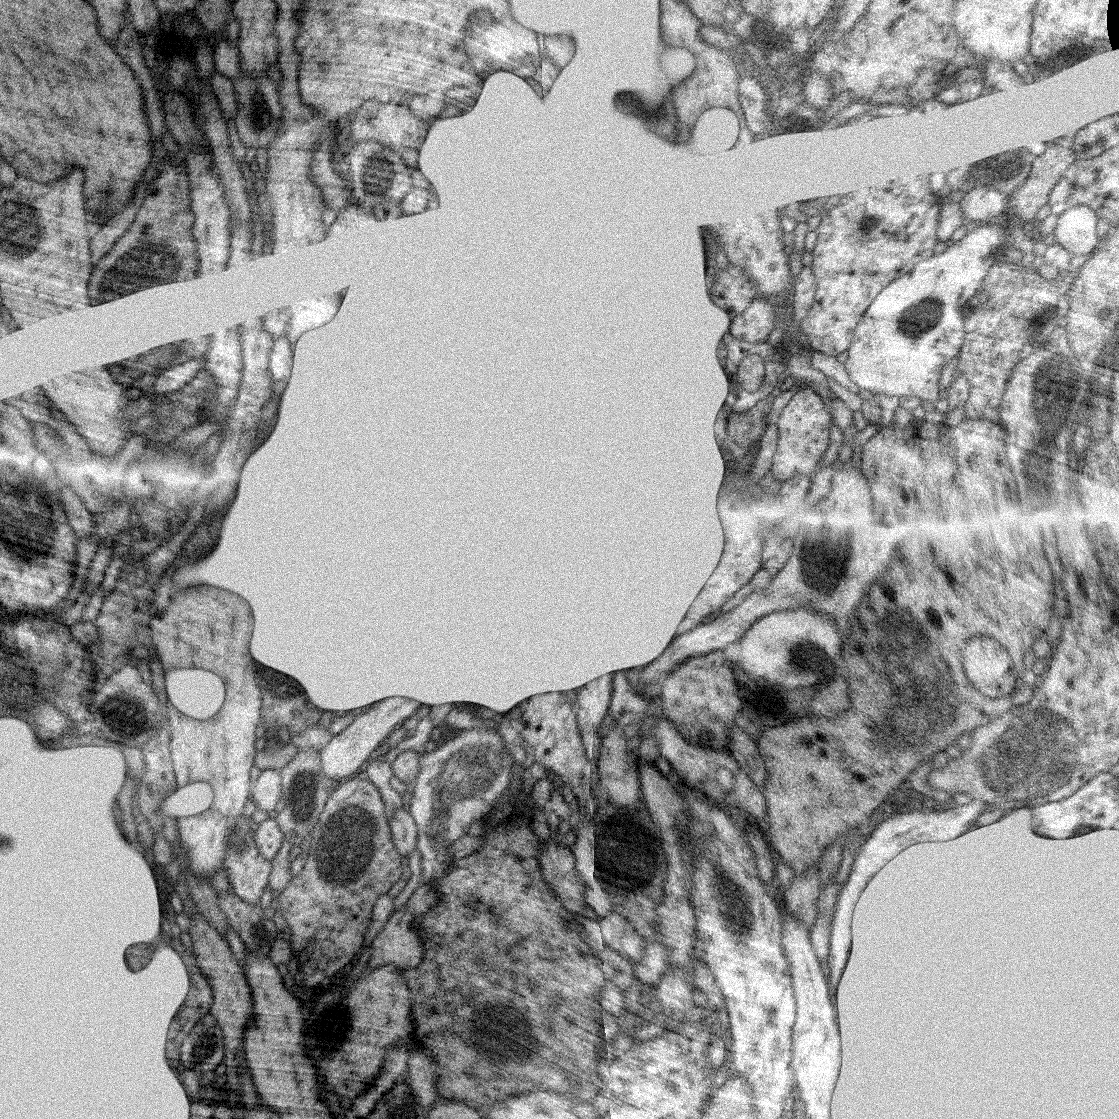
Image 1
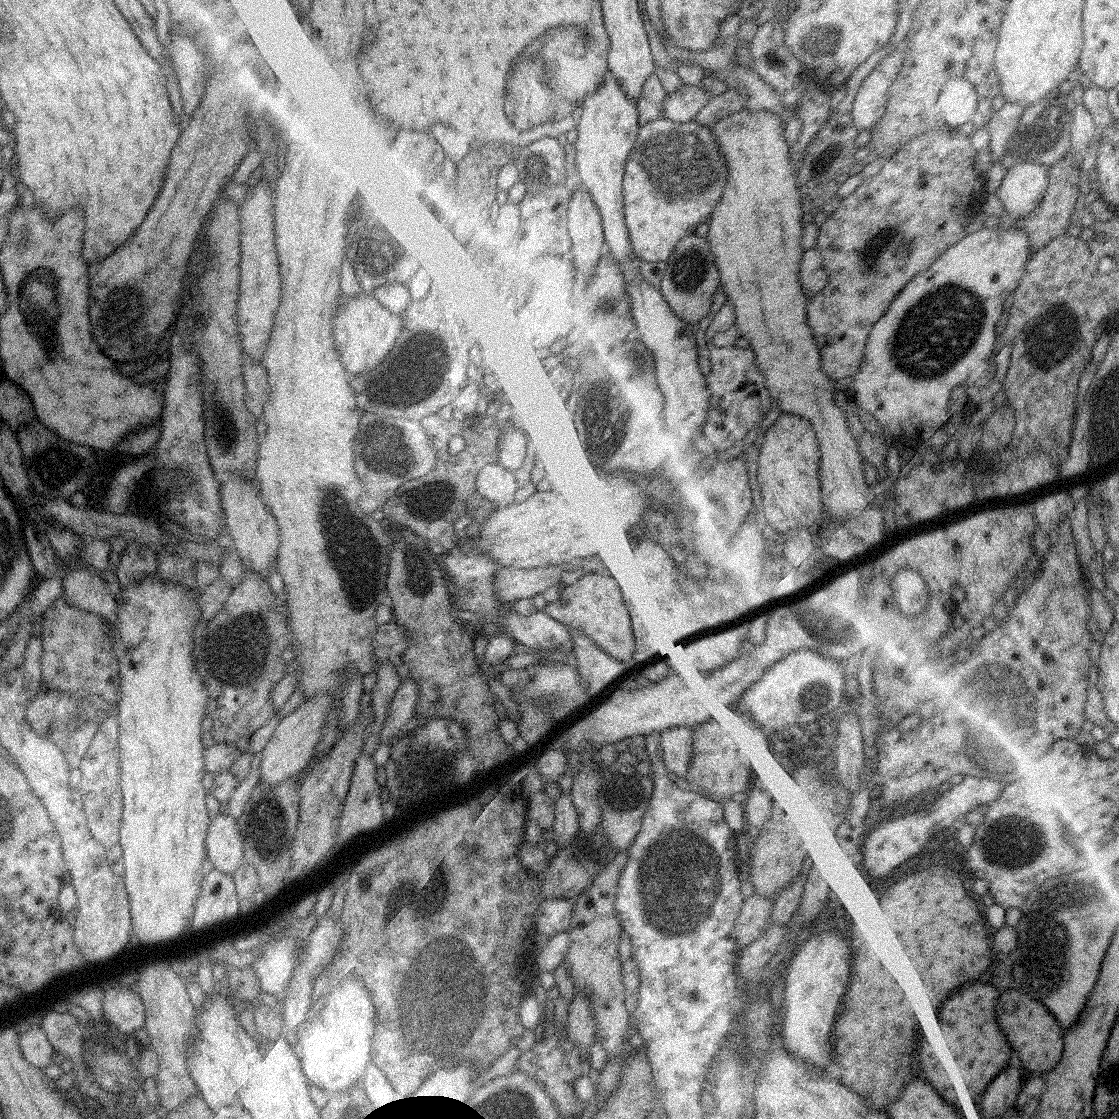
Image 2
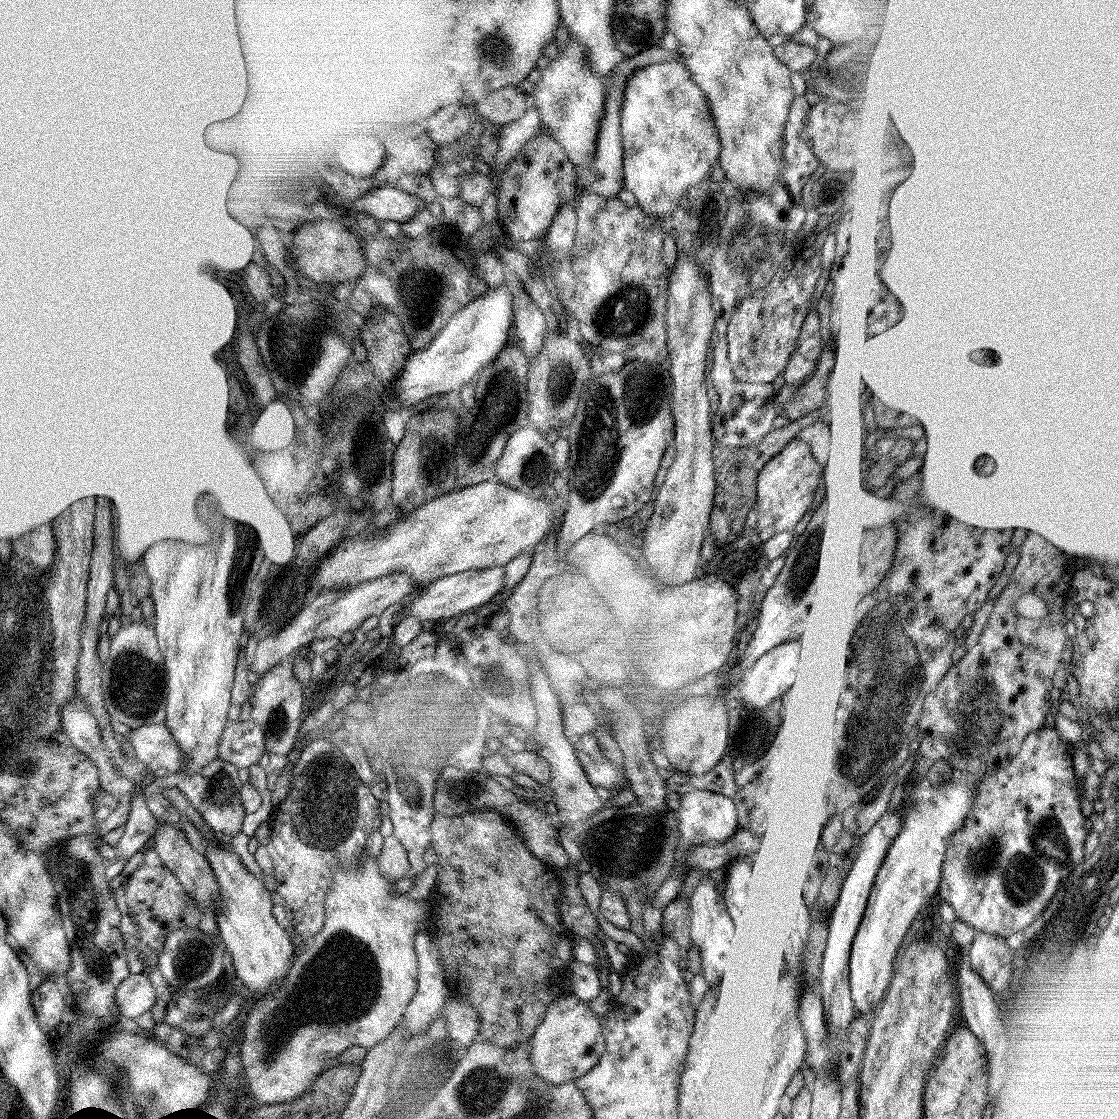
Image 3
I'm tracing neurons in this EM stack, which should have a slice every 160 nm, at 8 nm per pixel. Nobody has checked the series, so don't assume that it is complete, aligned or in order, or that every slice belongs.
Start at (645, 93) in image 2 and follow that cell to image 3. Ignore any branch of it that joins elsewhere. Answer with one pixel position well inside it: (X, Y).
(640, 20)

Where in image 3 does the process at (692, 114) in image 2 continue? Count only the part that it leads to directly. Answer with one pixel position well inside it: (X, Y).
(608, 177)

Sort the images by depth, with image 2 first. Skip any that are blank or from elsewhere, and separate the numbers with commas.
2, 1, 3

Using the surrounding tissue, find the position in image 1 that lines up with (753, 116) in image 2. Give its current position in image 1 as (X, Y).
(714, 67)

